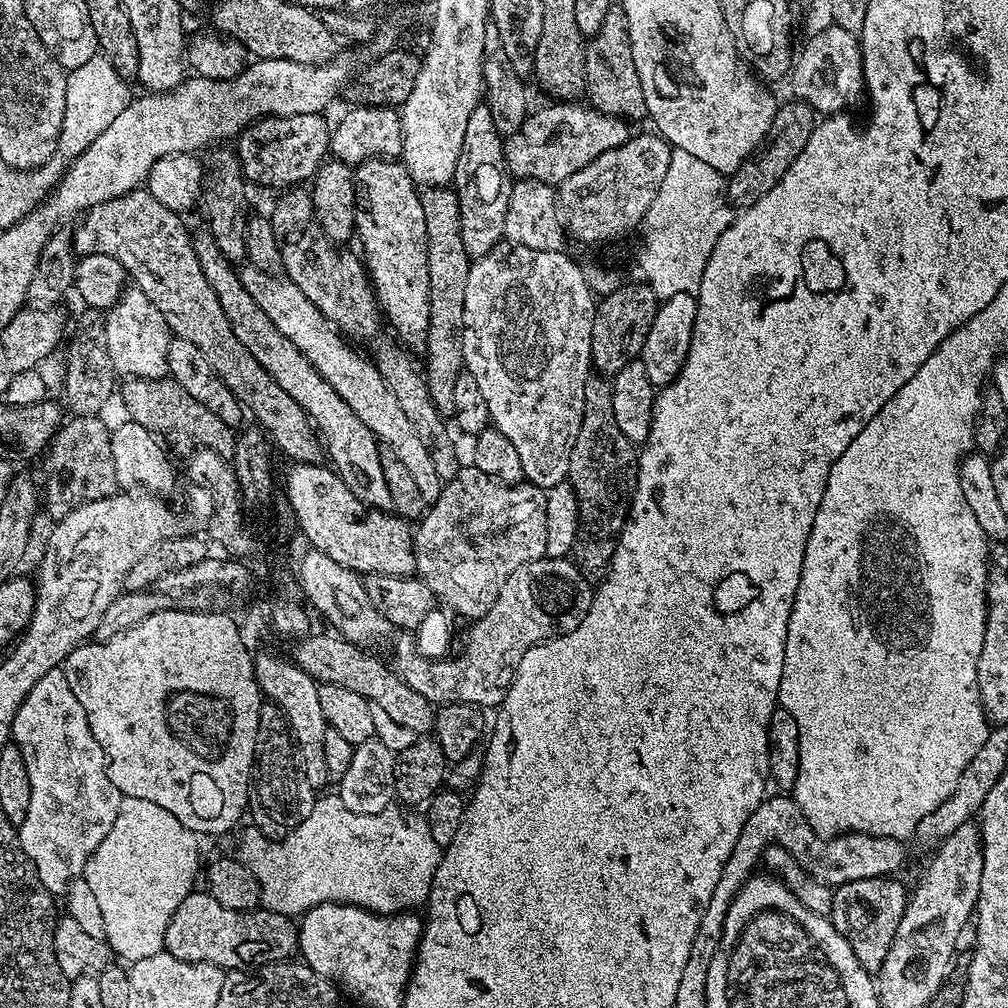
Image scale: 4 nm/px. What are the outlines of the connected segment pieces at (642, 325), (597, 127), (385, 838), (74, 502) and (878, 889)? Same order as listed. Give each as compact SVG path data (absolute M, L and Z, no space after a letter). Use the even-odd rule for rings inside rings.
M646 282L634 286L622 284L610 295L603 296L596 305L595 322L591 328L591 356L593 367L603 375L614 376L644 351L646 334L653 325L660 302Z
M580 102L550 104L549 108L528 114L521 128L505 139L504 163L513 177L559 186L570 174L589 166L606 150L622 146L630 137L629 121L617 120Z
M321 795L299 828L291 829L283 838L269 838L256 826L246 829L240 836L238 859L252 871L254 878L258 878L261 905L267 911L289 918L303 917L314 906L330 903L356 904L382 916L407 912L415 909L415 904L423 905L427 901L442 849L434 842L423 815L407 816L396 811L354 814L354 810L346 810L339 795Z
M73 415L71 418L65 419L64 423L56 429L56 437L46 452L46 457L48 456L46 504L48 500L48 508L53 512L53 517L62 518L67 512L72 512L86 502L117 495L114 451L111 450L112 432L100 419L99 415Z
M879 876L873 880L855 880L839 885L832 893L832 925L842 938L846 938L846 942L850 942L854 958L858 958L860 965L870 974L879 973L886 962L898 922L902 922L902 914L908 905L909 889L904 889L894 879Z

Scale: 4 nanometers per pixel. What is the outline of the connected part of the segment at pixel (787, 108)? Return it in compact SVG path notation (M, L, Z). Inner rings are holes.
M788 98L788 101L781 103L776 109L776 117L770 126L768 133L764 135L764 140L756 147L755 152L738 166L738 170L731 173L726 180L726 195L737 209L743 210L754 206L758 198L766 198L774 186L790 170L794 158L802 154L806 142L810 142L810 134L814 134L818 123L818 113L811 104L804 100Z

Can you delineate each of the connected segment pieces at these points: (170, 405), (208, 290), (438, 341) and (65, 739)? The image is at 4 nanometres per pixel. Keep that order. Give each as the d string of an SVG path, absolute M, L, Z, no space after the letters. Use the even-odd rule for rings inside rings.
M133 376L125 379L124 385L119 385L118 396L124 399L124 408L133 421L157 433L177 432L180 436L189 436L200 448L208 448L218 455L228 458L235 450L237 433L233 425L222 422L214 410L202 406L198 398L194 398L181 384L171 378L151 380L150 377Z
M135 190L122 194L121 197L111 198L101 204L94 205L83 213L81 222L74 228L75 247L81 253L97 252L98 254L110 254L118 258L127 269L135 287L144 291L152 302L167 317L168 327L179 339L194 342L202 354L210 362L210 366L226 382L232 393L239 398L245 409L256 416L255 421L259 427L267 431L273 443L285 450L292 460L303 463L317 463L324 456L324 446L316 433L308 413L288 391L277 384L268 371L261 366L252 352L242 346L236 333L224 313L222 306L210 282L206 280L206 274L202 272L202 266L198 262L195 243L188 236L188 228L183 224L181 213L168 209L158 198L154 198L147 190ZM136 262L146 262L142 268L136 268Z
M451 187L429 188L420 192L422 214L426 214L428 235L428 265L430 266L430 326L426 341L426 379L430 398L445 418L456 415L454 388L465 371L464 311L466 310L466 282L470 278L474 260L462 240L462 218L455 191Z
M63 667L50 670L50 674L45 674L38 686L30 690L26 702L22 702L16 711L11 739L20 748L30 774L30 814L26 814L26 822L18 826L20 845L34 870L38 870L42 886L53 894L67 893L69 884L83 877L86 862L94 850L98 850L102 838L110 834L110 826L114 826L114 818L118 818L122 797L118 786L110 782L108 758L90 730L82 702L74 698L74 690L70 690L70 682L66 682Z

